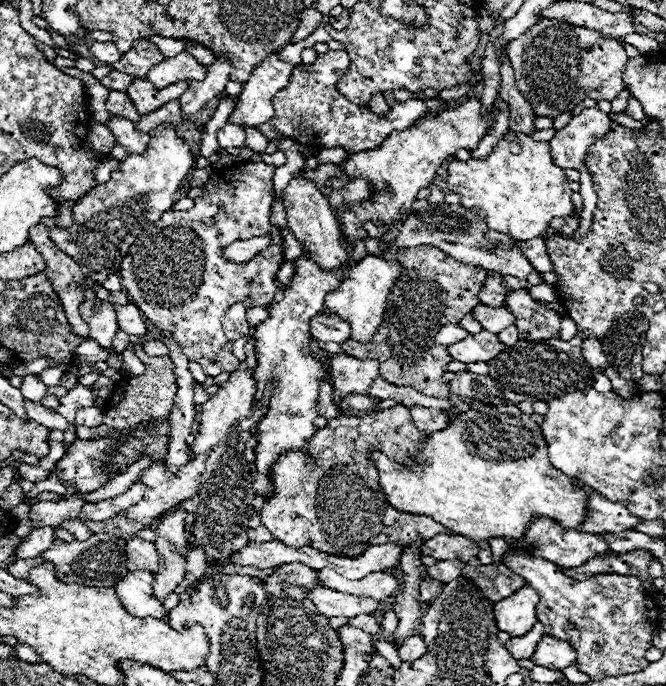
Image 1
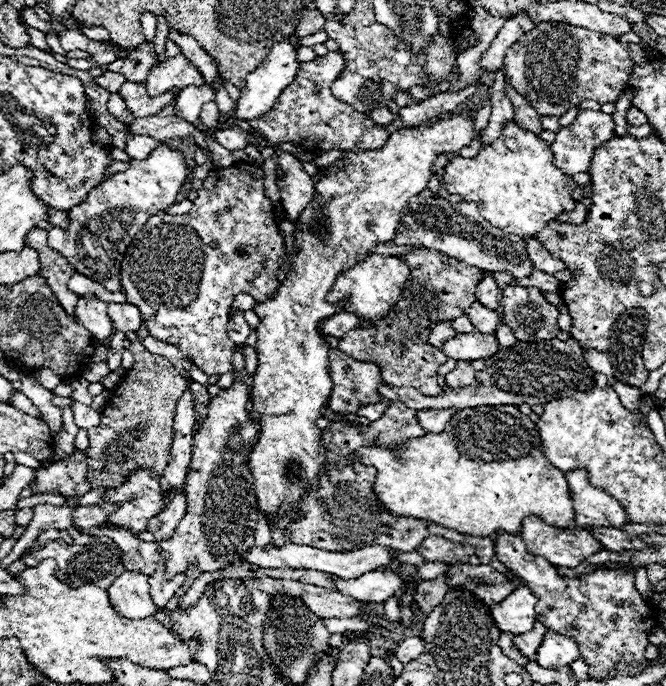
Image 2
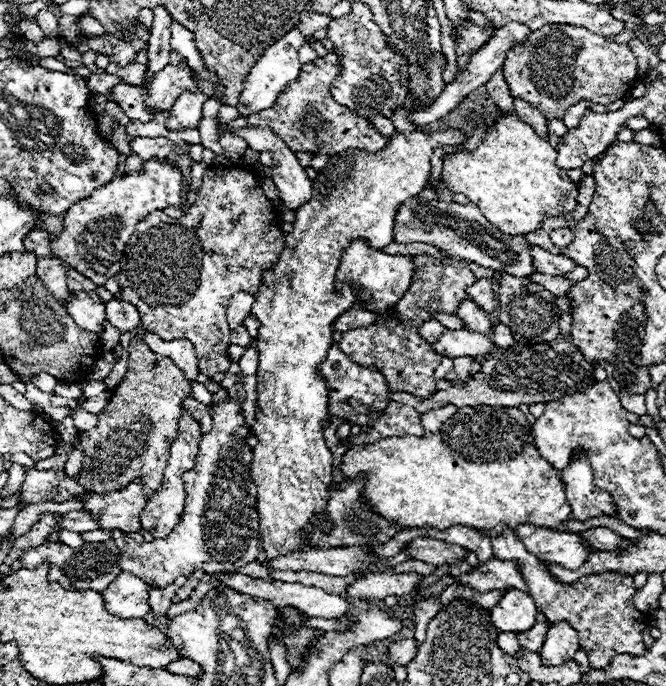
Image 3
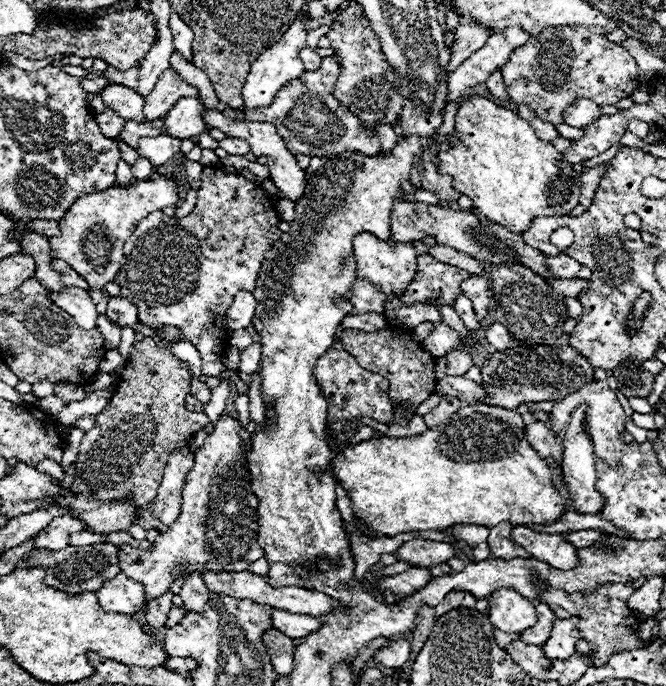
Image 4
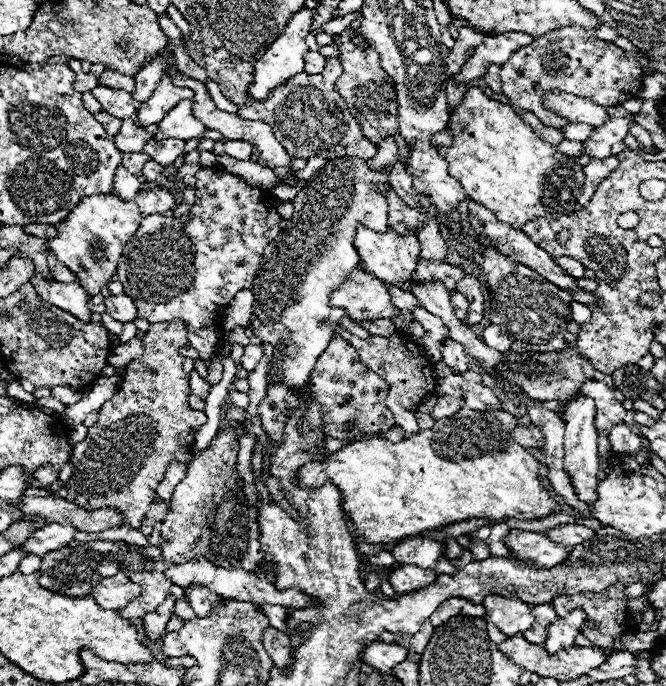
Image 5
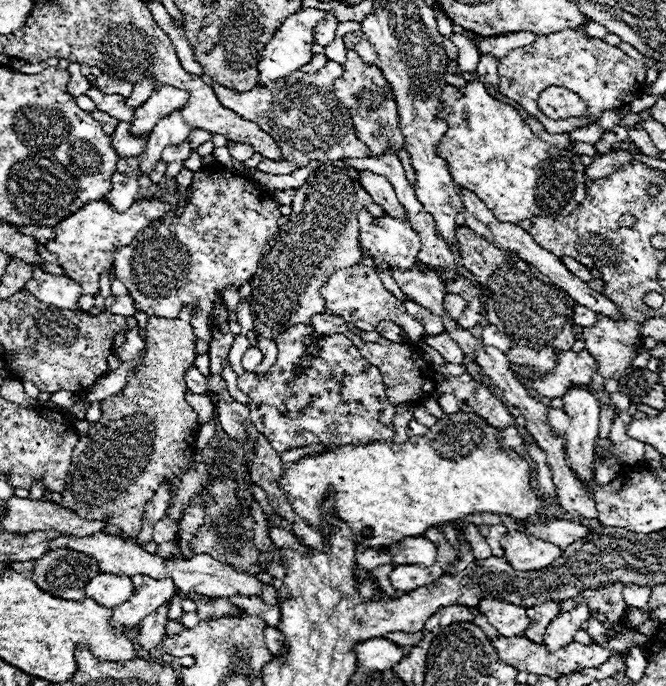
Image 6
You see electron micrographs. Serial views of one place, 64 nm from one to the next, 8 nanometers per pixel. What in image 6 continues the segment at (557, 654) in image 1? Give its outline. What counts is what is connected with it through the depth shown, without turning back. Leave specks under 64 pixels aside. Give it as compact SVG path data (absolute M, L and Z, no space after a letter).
M586 600L578 602L570 612L562 612L560 616L556 616L544 636L544 644L550 650L558 650L564 648L566 644L570 644L574 640L574 634L580 630L582 622L586 622L590 618L590 610Z

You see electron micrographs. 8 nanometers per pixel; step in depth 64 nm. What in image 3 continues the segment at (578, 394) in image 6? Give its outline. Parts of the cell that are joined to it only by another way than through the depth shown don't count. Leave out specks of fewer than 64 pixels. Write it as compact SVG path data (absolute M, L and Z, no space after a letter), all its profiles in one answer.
M584 452L572 456L570 464L560 474L566 484L566 498L576 520L588 520L594 516L612 516L614 502L608 492L600 492L594 482L590 460Z

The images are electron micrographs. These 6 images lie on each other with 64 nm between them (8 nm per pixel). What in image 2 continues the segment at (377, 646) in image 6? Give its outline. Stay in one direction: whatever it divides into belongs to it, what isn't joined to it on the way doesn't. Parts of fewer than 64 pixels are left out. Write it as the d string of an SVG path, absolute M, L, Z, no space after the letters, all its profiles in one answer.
M418 636L406 638L404 642L398 642L398 644L392 646L396 658L398 658L402 664L406 664L406 662L410 662L410 660L416 660L416 658L420 656L422 648L424 648L424 642L422 642L422 638L418 638Z

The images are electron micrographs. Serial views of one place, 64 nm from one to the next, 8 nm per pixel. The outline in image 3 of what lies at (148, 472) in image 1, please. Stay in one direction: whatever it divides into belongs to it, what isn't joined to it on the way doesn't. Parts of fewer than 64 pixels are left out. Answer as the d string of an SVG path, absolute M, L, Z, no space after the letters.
M134 480L126 490L110 492L106 496L84 492L76 496L84 500L84 510L98 516L98 526L102 530L122 530L136 532L140 528L140 512L148 502L148 496L142 492L142 482Z

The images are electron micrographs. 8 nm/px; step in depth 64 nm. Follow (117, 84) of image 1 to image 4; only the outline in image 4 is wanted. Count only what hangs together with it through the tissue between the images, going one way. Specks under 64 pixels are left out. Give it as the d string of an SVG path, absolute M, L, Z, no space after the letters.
M86 74L84 78L80 78L82 90L88 94L98 94L102 88L106 88L106 78L102 74Z

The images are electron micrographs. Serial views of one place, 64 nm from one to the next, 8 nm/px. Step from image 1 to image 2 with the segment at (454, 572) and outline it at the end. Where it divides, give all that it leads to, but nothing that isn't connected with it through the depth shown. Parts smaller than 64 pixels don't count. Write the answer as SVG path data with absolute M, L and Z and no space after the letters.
M426 562L426 564L418 564L414 568L416 568L416 572L418 572L420 578L436 578L438 574L446 574L448 564L442 564L442 562Z

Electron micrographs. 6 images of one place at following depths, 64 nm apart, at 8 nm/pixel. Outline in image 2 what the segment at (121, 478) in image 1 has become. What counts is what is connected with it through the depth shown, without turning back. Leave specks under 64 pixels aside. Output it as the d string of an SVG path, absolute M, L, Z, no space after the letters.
M92 490L92 492L88 492L88 494L82 496L82 498L68 498L62 506L88 506L88 504L96 504L96 502L102 500L104 492L106 492L106 490Z

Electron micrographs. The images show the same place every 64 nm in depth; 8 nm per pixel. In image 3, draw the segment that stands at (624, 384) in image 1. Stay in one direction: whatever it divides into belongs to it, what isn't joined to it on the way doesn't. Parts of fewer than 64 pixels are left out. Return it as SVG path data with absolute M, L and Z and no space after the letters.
M622 390L620 402L622 402L622 406L624 406L628 412L632 412L638 416L640 416L640 411L646 411L644 396L638 396L638 394L626 394L626 392Z

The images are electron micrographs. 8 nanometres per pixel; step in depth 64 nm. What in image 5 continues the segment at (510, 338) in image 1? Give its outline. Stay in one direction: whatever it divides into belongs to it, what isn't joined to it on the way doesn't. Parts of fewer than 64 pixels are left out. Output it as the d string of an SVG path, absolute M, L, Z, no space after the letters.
M490 324L488 328L484 328L484 334L482 334L482 340L486 346L490 348L496 348L498 352L506 352L510 350L510 338L496 326L496 324Z

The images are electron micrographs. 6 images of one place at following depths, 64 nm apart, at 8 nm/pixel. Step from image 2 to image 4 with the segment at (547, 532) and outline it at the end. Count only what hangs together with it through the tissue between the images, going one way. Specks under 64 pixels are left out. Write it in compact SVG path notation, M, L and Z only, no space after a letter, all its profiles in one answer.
M516 526L512 528L512 542L522 546L532 558L546 562L552 568L574 568L578 562L576 548L566 544L558 534L542 534L526 526Z

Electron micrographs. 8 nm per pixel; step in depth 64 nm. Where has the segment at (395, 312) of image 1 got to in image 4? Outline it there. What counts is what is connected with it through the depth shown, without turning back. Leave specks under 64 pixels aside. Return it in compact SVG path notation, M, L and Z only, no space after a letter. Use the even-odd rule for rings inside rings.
M428 254L418 256L418 272L404 292L404 304L428 302L428 298L440 296L446 304L454 302L454 296L462 294L460 284L470 274L456 266L444 264ZM386 328L380 332L364 332L356 329L345 329L340 332L342 346L352 352L352 356L362 364L362 368L370 372L378 372L386 376L390 382L388 398L392 406L402 406L408 414L414 414L418 404L422 404L436 388L434 376L434 356L422 348L422 344L414 342L406 330Z

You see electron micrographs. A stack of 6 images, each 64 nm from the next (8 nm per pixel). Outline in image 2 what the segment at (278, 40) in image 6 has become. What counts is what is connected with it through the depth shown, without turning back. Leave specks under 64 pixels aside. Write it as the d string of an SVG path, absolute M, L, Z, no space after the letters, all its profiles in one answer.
M288 36L284 38L282 42L274 44L268 52L268 56L260 62L258 68L254 68L250 72L250 76L246 78L246 86L244 90L240 92L240 98L238 98L238 106L236 106L236 112L234 112L234 118L238 120L254 120L266 112L270 112L270 108L274 106L274 100L282 94L282 90L294 82L294 76L298 74L298 68L300 68L300 62L296 58L296 46L298 46L300 38L296 36Z

